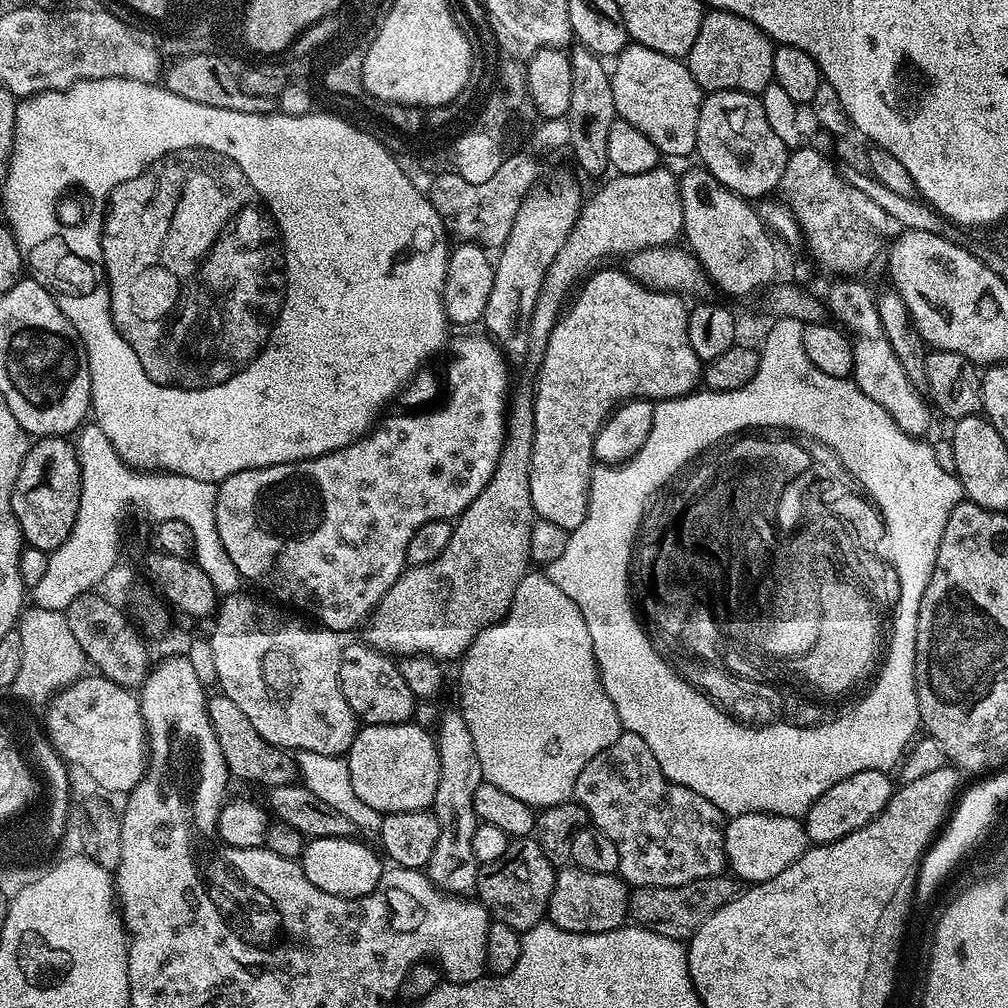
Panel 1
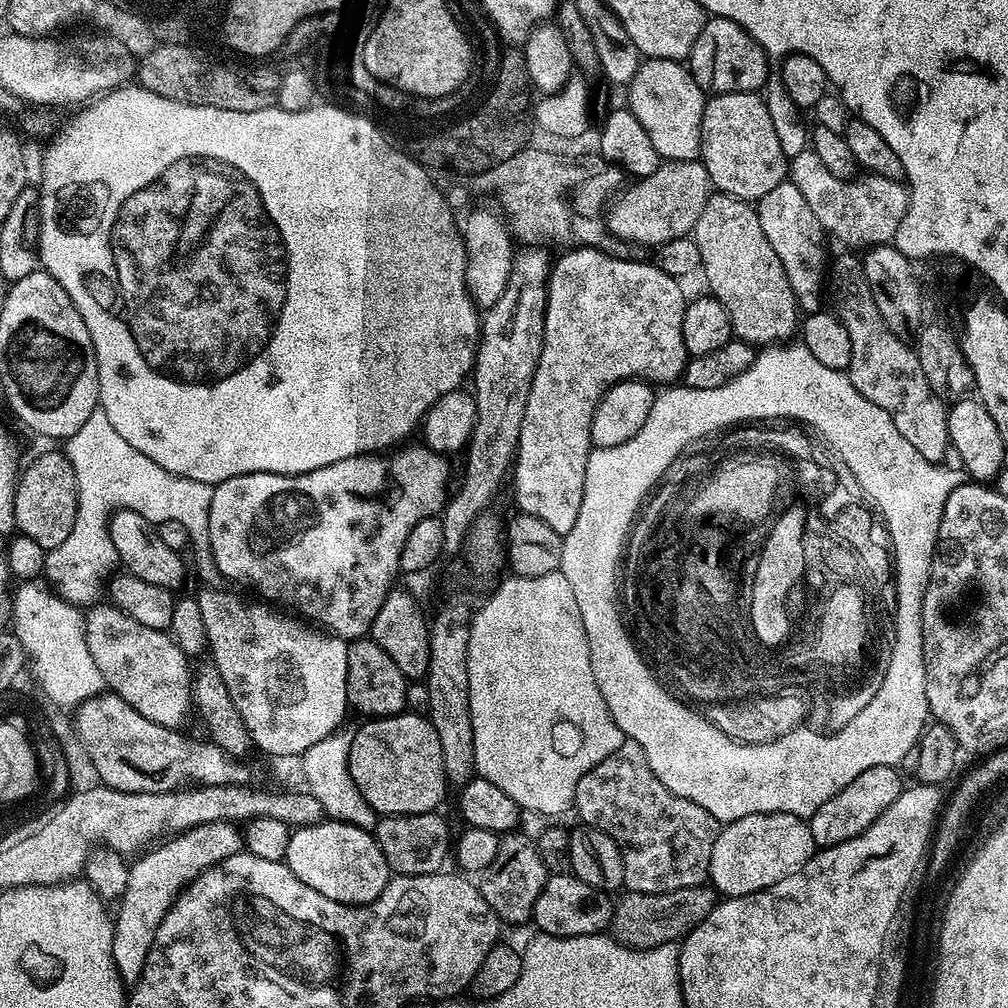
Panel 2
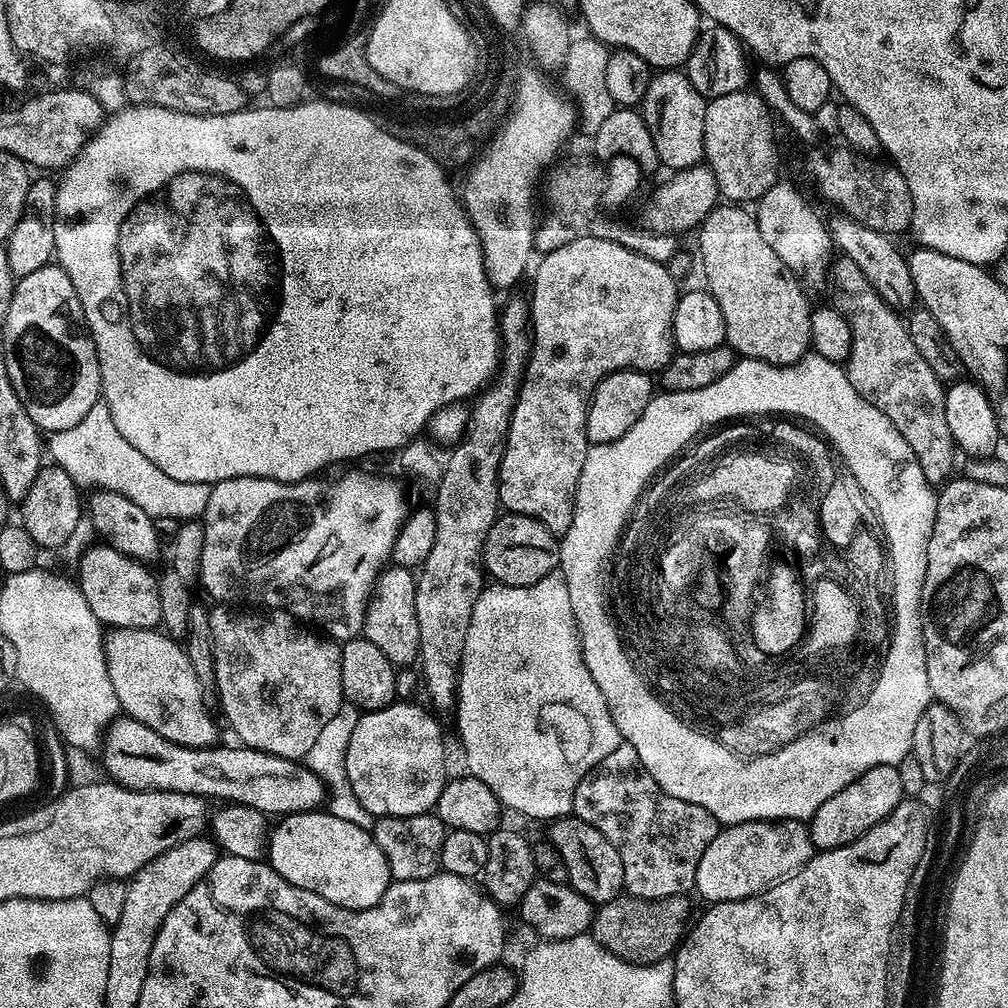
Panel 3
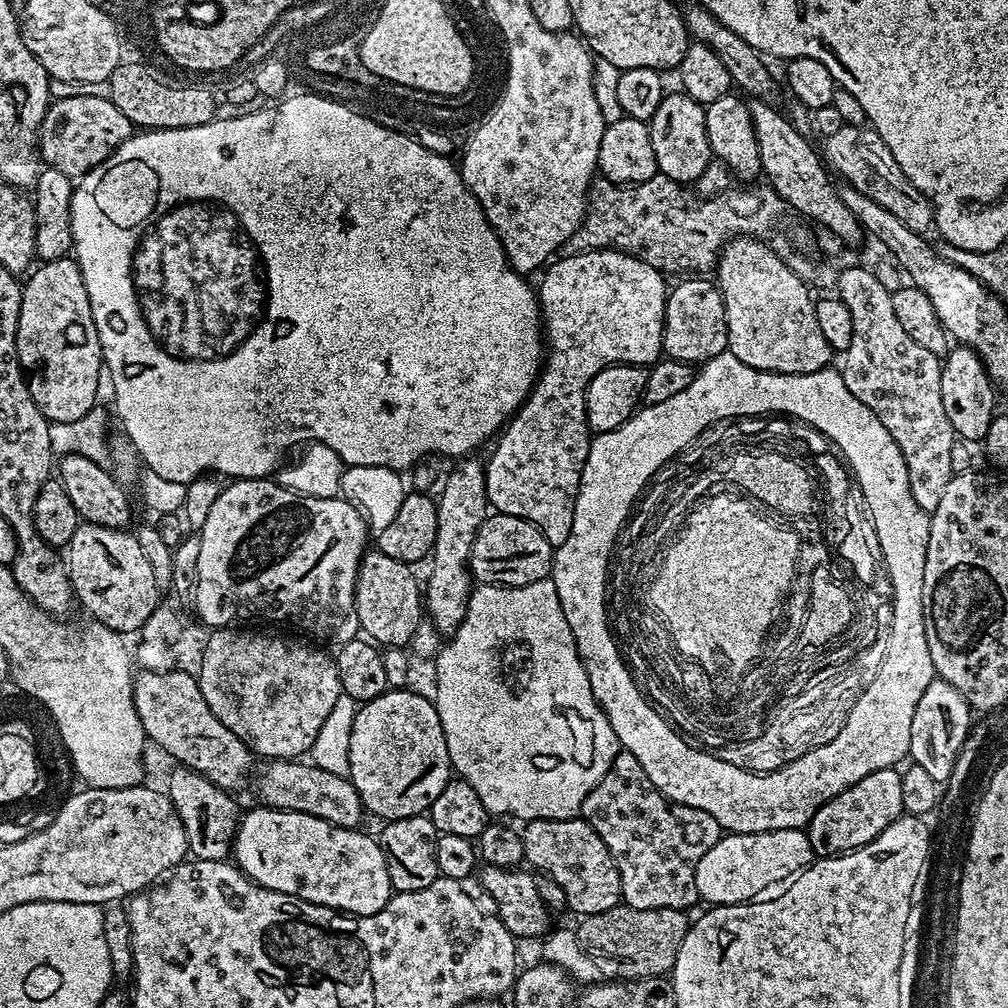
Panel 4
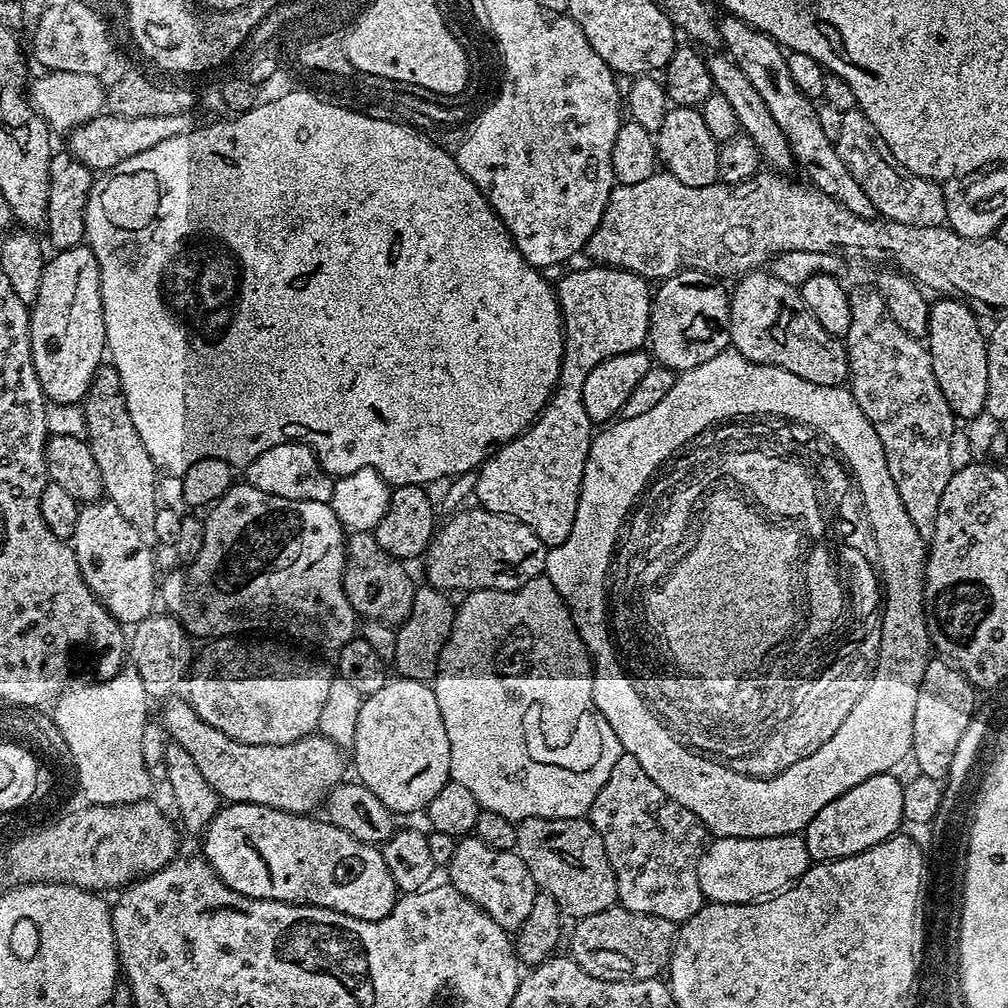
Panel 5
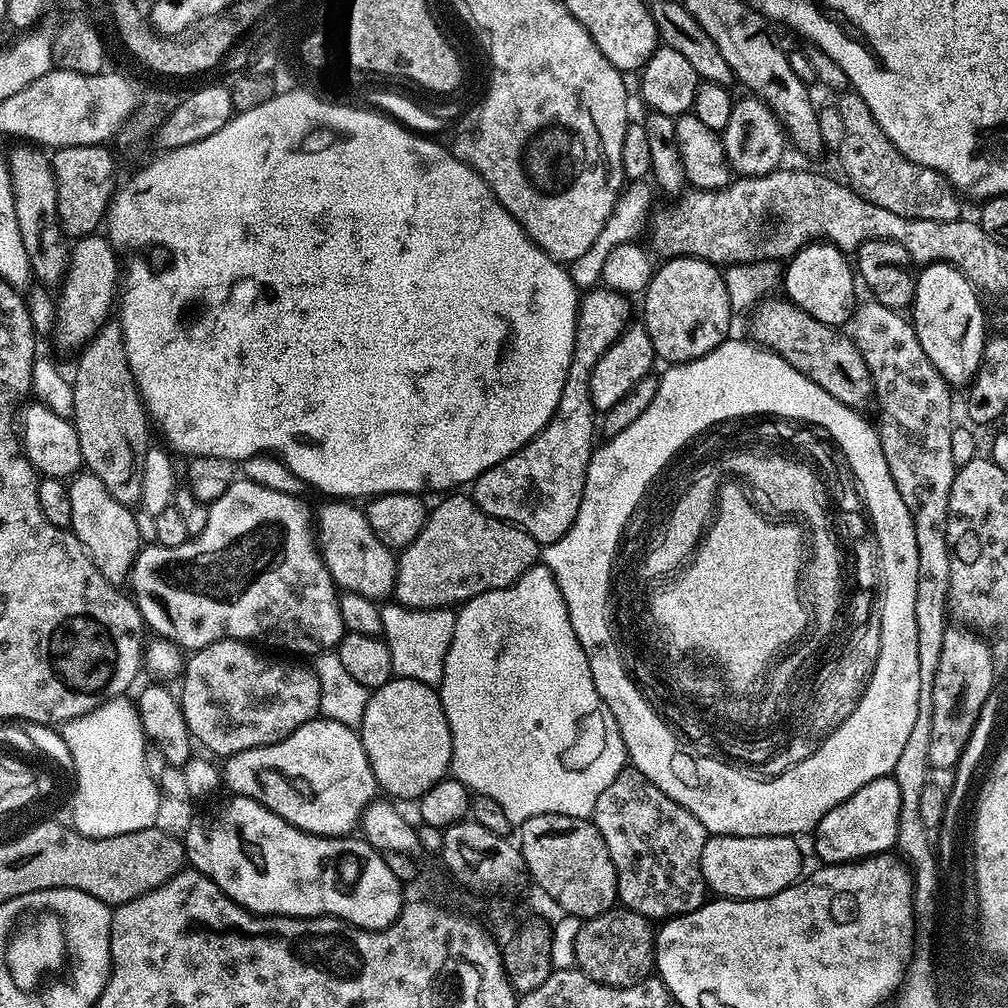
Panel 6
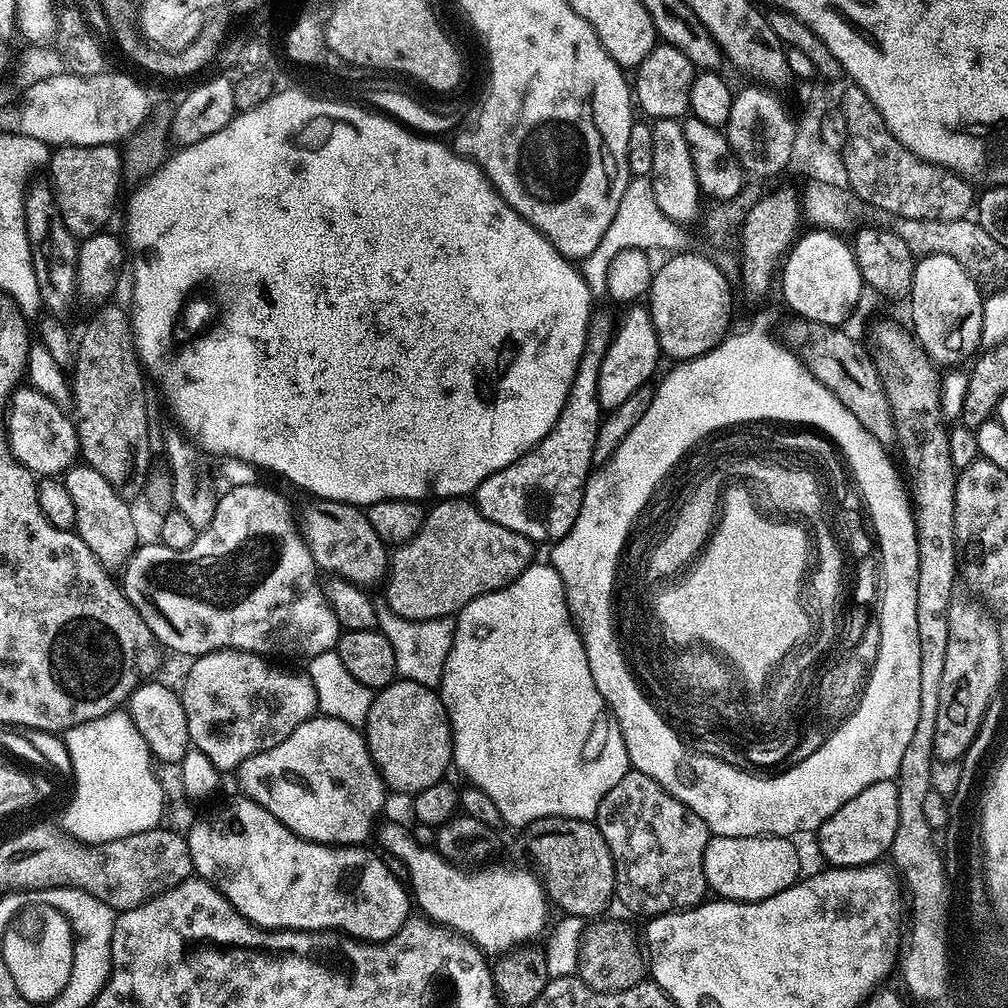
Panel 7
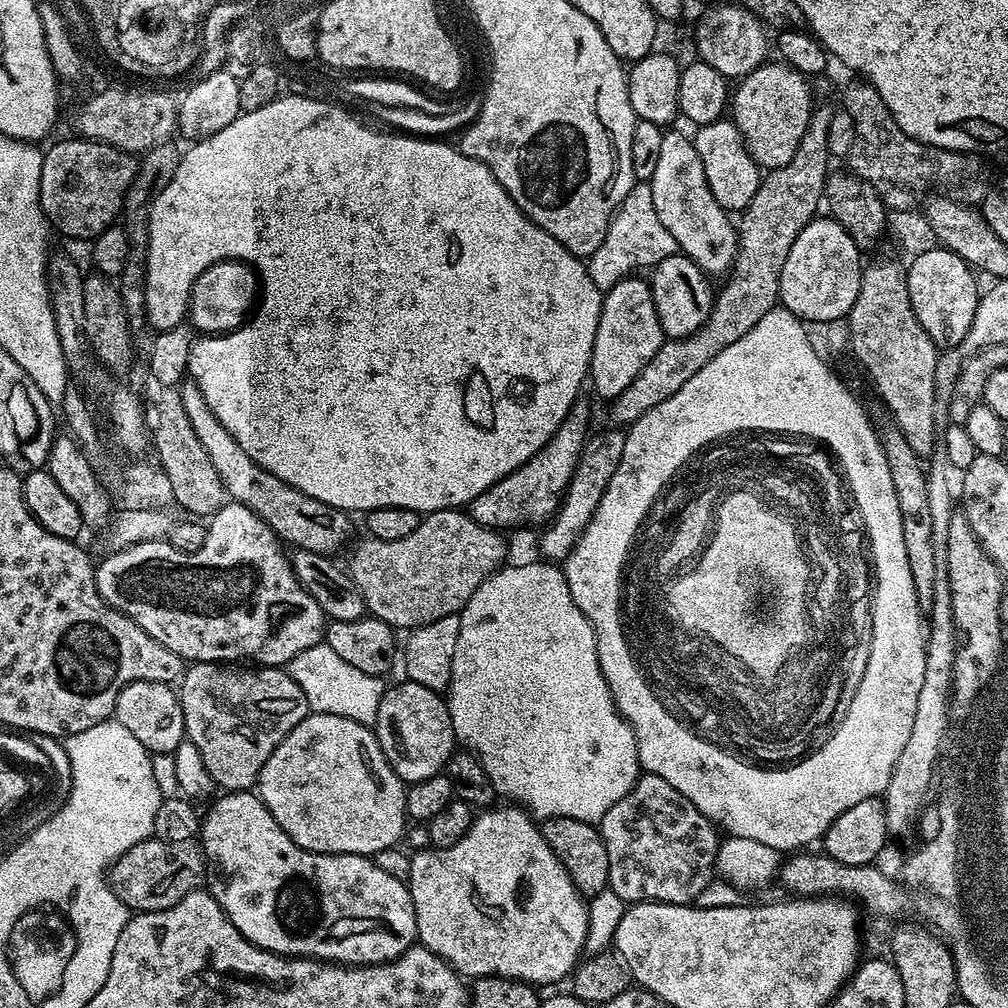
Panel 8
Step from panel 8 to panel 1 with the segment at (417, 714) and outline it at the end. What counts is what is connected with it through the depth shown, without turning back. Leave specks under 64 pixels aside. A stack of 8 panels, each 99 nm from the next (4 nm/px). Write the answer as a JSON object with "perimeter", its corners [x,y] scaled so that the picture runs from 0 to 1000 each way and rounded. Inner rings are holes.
{"perimeter":[[[411,716],[403,718],[361,718],[356,723],[343,747],[347,777],[355,792],[363,800],[382,808],[387,806],[420,806],[428,803],[431,796],[431,784],[435,784],[437,753],[433,743],[433,731],[424,722],[417,722]]]}

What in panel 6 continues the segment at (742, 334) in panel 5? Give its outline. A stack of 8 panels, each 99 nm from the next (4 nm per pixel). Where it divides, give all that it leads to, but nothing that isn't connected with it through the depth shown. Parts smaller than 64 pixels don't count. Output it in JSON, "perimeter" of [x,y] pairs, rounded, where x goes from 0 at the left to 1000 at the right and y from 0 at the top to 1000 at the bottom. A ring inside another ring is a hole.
{"perimeter":[[[768,296],[755,297],[749,303],[745,311],[745,336],[755,345],[761,345],[763,349],[784,359],[784,363],[804,375],[804,379],[815,383],[815,387],[819,387],[823,395],[846,403],[854,403],[860,397],[862,400],[867,393],[863,367],[859,367],[859,359],[855,351],[851,351],[851,343],[844,332],[837,330],[836,333],[833,330],[836,328],[830,327],[826,322],[812,319],[812,315],[804,315],[800,308],[781,296],[766,297]]]}

